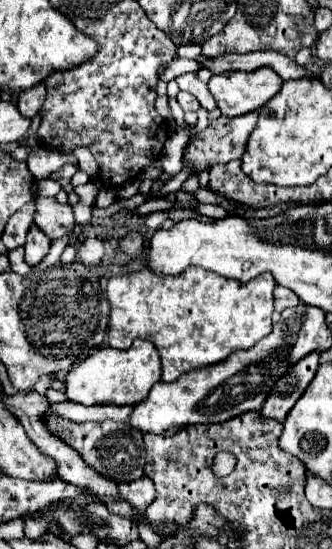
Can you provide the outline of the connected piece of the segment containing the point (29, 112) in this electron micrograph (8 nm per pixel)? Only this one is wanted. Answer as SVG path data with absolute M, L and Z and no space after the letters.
M34 86L34 90L26 90L26 94L20 94L18 98L18 110L22 116L26 118L34 118L38 114L38 110L42 108L46 96L46 86Z

